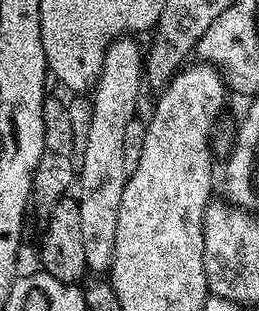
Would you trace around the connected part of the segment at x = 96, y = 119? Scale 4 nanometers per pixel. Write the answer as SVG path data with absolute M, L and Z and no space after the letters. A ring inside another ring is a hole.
M119 36L107 46L102 71L93 87L94 111L86 130L86 143L80 146L80 169L76 174L76 197L80 208L80 229L84 235L87 271L102 276L109 271L116 248L116 220L120 216L120 196L128 177L124 156L124 128L139 113L138 93L144 90L144 50L133 37Z

